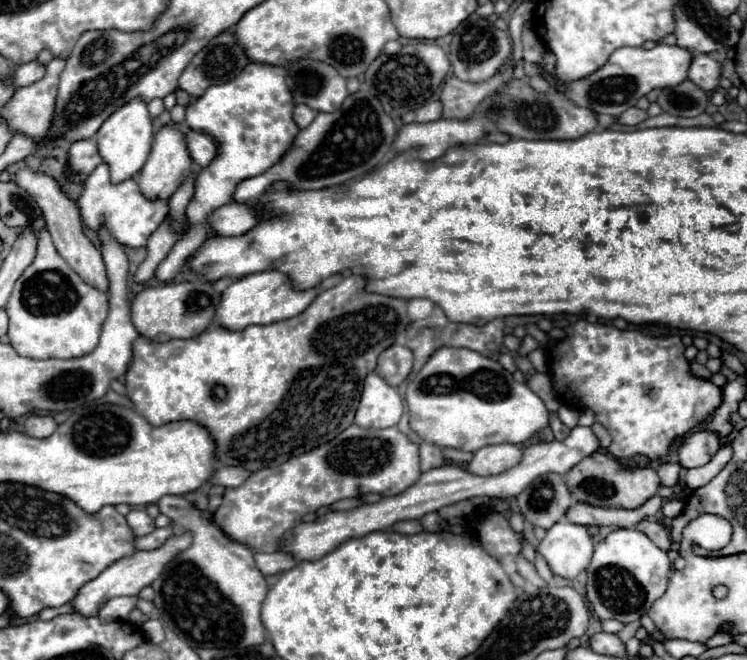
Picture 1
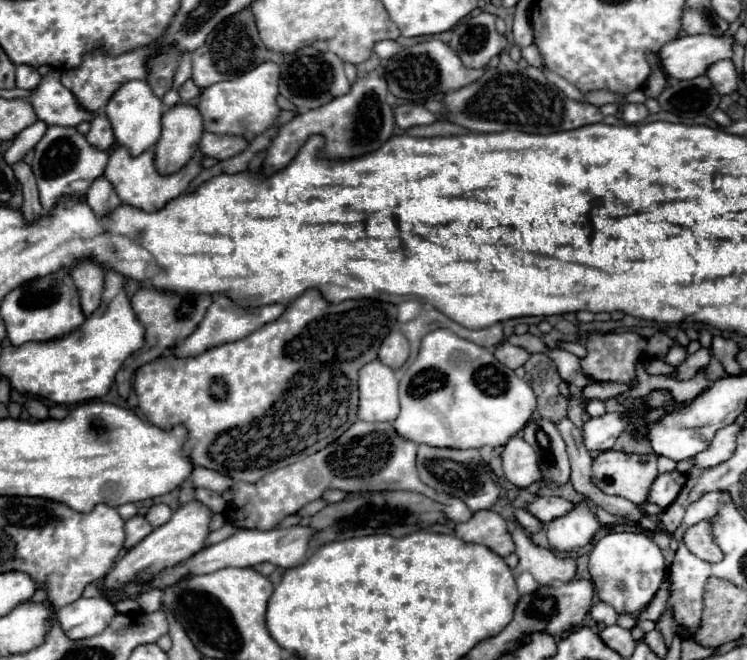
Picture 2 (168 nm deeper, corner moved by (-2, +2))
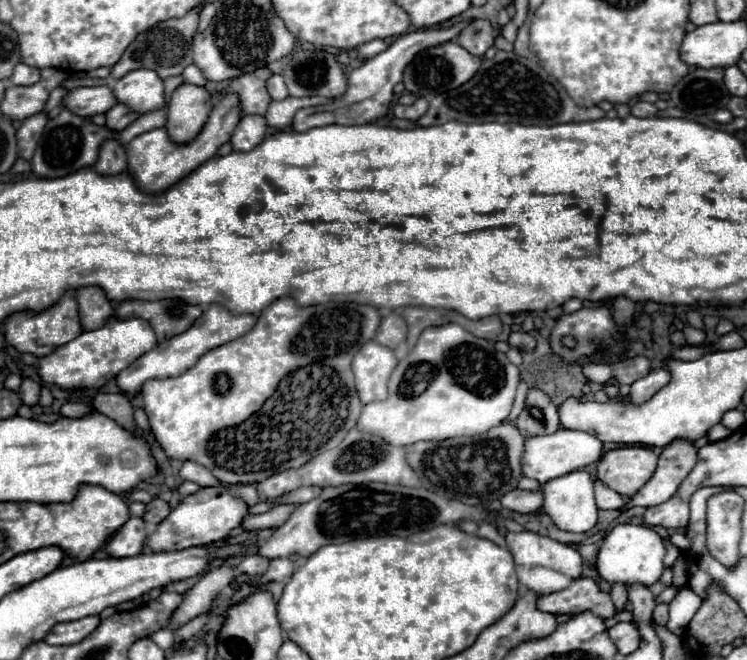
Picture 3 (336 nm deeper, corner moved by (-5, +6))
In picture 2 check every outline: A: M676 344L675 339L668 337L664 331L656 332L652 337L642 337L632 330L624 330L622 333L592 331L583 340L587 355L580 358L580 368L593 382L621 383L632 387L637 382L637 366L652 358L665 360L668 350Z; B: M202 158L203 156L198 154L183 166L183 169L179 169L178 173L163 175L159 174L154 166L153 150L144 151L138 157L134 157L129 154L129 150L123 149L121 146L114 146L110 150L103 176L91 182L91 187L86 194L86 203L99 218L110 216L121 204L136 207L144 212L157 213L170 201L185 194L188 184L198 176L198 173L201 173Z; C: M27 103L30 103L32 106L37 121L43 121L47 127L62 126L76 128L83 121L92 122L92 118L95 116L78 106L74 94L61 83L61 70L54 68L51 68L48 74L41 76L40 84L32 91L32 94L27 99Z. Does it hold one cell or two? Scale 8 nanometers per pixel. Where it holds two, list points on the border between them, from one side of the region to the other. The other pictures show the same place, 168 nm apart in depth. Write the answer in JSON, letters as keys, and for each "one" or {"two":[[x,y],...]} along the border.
{"A":"one","B":{"two":[[103,175],[112,185],[113,191],[121,203]]},"C":"one"}

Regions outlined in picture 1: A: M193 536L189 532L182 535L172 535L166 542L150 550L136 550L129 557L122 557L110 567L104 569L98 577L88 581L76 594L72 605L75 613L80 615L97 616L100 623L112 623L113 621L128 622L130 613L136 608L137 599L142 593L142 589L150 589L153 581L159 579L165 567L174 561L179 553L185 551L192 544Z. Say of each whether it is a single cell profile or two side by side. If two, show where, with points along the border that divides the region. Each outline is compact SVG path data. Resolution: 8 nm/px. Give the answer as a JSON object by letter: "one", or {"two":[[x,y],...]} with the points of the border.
{"A":{"two":[[138,596],[113,596],[96,612],[97,615]]}}

